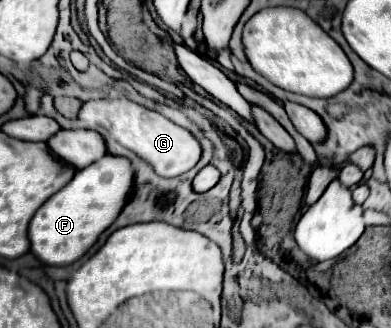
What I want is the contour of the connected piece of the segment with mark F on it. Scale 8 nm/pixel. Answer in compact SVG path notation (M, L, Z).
M105 155L89 167L75 173L75 177L51 195L33 215L29 223L31 253L47 265L71 265L83 257L97 237L113 223L113 217L125 205L133 187L131 163L125 157Z

